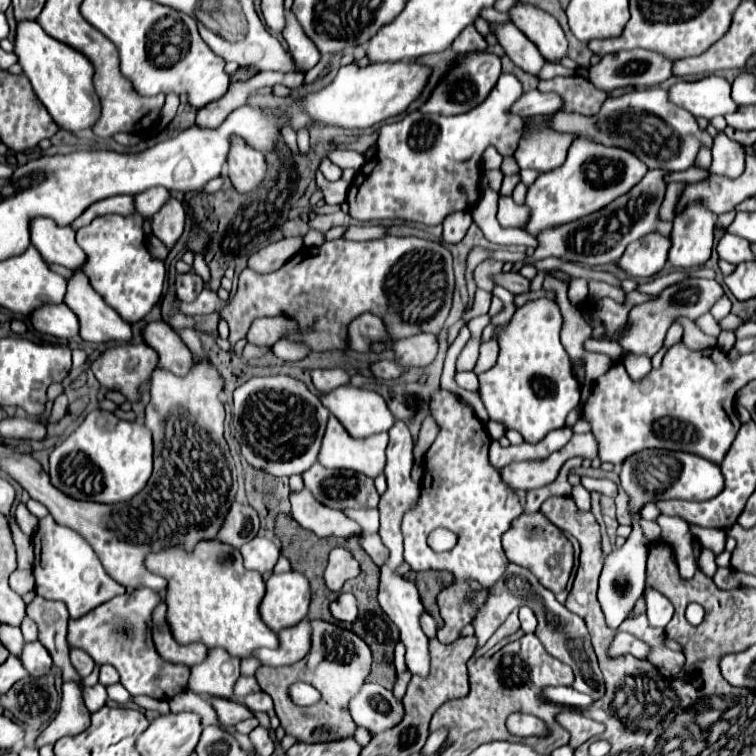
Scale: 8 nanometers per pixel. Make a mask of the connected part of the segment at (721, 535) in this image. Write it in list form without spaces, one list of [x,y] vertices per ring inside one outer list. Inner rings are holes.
[[[691,525],[690,531],[693,536],[701,542],[701,546],[704,548],[711,549],[715,555],[719,555],[722,551],[727,550],[732,552],[736,547],[736,541],[732,537],[727,537],[725,531],[722,529],[715,528],[703,528],[698,525]],[[726,538],[726,544],[725,544]]]

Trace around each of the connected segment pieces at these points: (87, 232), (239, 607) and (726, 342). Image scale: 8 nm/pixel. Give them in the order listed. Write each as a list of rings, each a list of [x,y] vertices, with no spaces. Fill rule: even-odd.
[[[103,215],[91,225],[77,231],[77,245],[87,253],[83,273],[89,277],[93,289],[113,307],[127,323],[141,321],[163,295],[165,267],[153,259],[145,245],[145,219],[141,215]]]
[[[219,539],[199,541],[193,551],[173,545],[147,553],[145,567],[167,579],[167,623],[177,643],[199,641],[205,647],[223,647],[239,659],[251,657],[259,647],[279,647],[277,633],[261,623],[257,611],[265,595],[263,577],[257,571],[247,571],[239,549],[229,543]]]
[[[723,330],[718,337],[717,347],[728,353],[733,348],[735,341],[736,337],[732,331]]]

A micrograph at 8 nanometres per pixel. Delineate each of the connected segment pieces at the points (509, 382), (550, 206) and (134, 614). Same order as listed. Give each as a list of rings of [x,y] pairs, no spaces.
[[[551,299],[527,301],[497,335],[497,363],[479,375],[479,397],[489,417],[519,431],[527,443],[537,443],[553,429],[563,427],[565,417],[581,399],[579,383],[571,373],[571,359],[559,341],[561,323],[559,307]]]
[[[577,137],[569,147],[567,161],[555,171],[543,173],[527,191],[527,205],[531,209],[531,217],[527,223],[527,231],[537,235],[547,227],[557,227],[561,223],[569,223],[573,219],[585,217],[593,211],[599,211],[613,199],[625,195],[633,185],[637,185],[647,167],[637,155],[625,151],[621,147],[605,147],[587,137]]]
[[[137,589],[131,595],[125,593],[99,605],[79,619],[69,619],[69,649],[83,649],[95,659],[95,663],[113,665],[121,675],[121,685],[131,695],[149,695],[153,699],[169,701],[171,697],[187,689],[189,667],[185,667],[183,663],[169,663],[157,655],[149,627],[149,617],[157,603],[159,595],[155,591]]]

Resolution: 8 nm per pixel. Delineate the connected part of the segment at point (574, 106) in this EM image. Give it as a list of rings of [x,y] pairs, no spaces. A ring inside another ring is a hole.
[[[553,77],[549,81],[539,81],[537,91],[541,93],[557,93],[563,99],[561,111],[565,113],[581,113],[585,117],[593,117],[599,113],[603,101],[607,99],[605,91],[597,91],[585,77]]]

